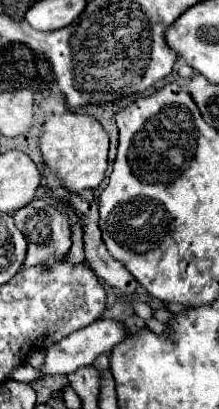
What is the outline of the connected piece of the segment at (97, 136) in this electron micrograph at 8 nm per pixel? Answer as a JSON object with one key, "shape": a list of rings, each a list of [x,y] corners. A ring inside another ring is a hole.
{"shape":[[[65,111],[63,115],[51,115],[45,119],[39,137],[39,151],[43,163],[61,179],[61,187],[71,193],[83,189],[97,189],[107,171],[107,151],[109,151],[109,135],[103,125],[91,115],[79,115],[73,111]]]}

